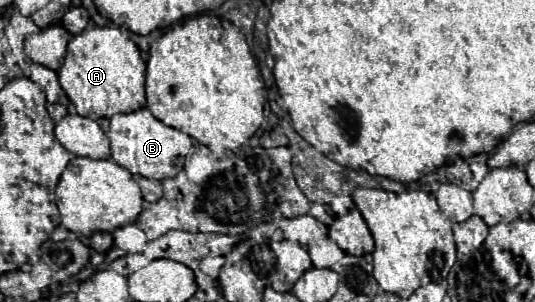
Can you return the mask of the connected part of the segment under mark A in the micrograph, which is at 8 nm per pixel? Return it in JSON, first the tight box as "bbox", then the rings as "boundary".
{"bbox":[59,26,145,120],"boundary":[[[87,26],[83,32],[75,34],[69,40],[69,52],[63,68],[59,70],[59,82],[73,108],[81,116],[89,116],[93,120],[111,118],[117,112],[131,112],[145,106],[145,62],[141,58],[141,50],[117,26]]]}

